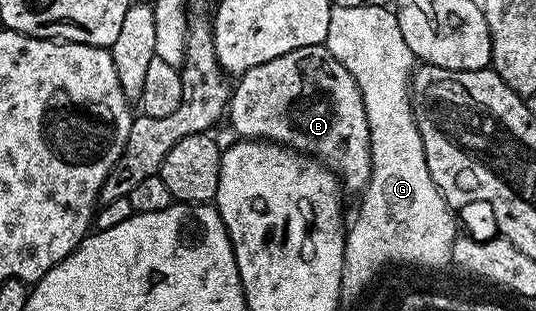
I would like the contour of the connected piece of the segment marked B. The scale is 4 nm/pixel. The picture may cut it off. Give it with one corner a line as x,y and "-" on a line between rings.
307,45
284,51
279,57
255,65
236,80
229,97
227,123
234,127
242,139
263,139
291,147
303,155
321,160
341,181
346,192
364,192
369,184
371,169
371,133
359,85
347,69
323,45

